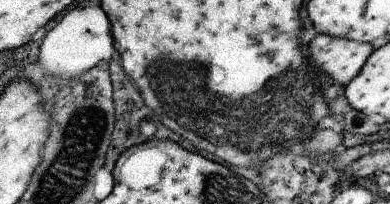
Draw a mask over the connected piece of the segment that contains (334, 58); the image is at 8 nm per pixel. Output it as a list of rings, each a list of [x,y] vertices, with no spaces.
[[[316,35],[308,43],[310,61],[316,69],[322,71],[322,77],[330,77],[334,83],[346,87],[354,81],[360,69],[366,65],[372,55],[372,45],[356,43],[338,37]]]

